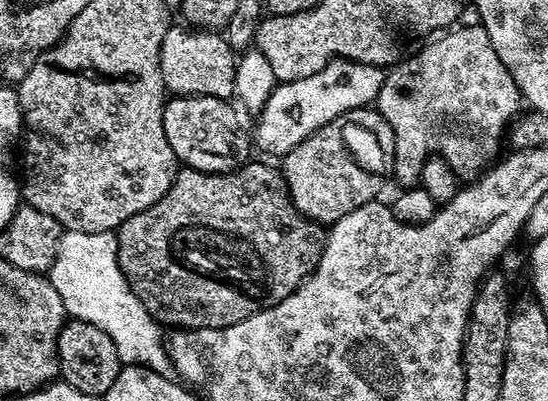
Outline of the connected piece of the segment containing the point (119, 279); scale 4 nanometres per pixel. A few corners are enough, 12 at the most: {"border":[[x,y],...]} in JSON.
{"border":[[84,233],[84,317],[123,364],[163,373],[163,328],[120,269],[117,234]]}

